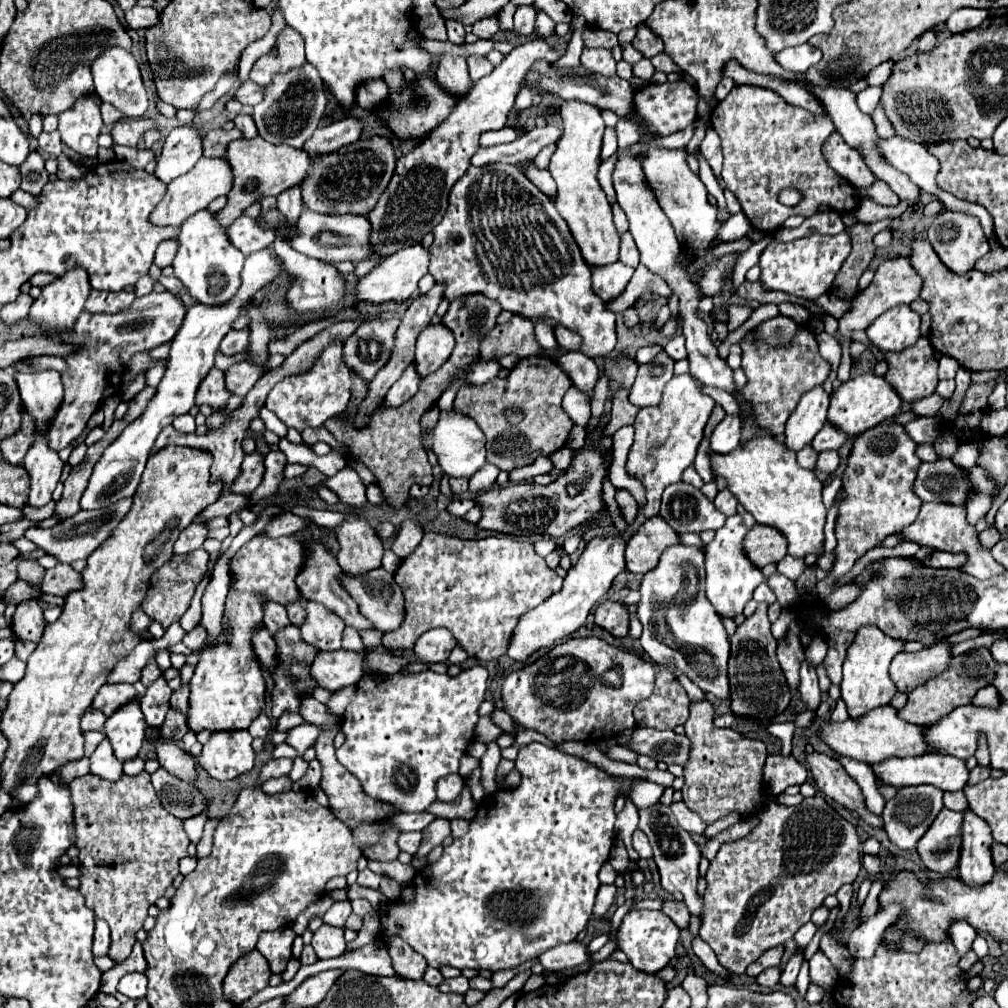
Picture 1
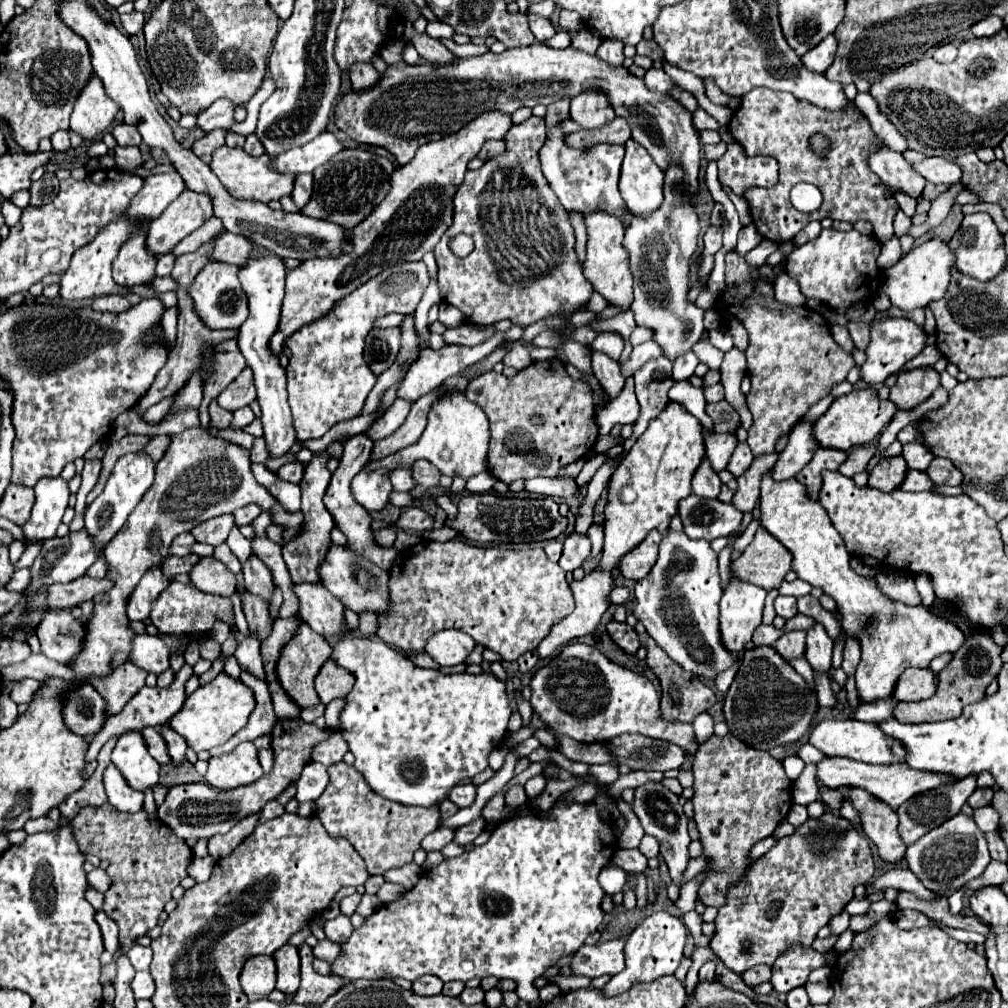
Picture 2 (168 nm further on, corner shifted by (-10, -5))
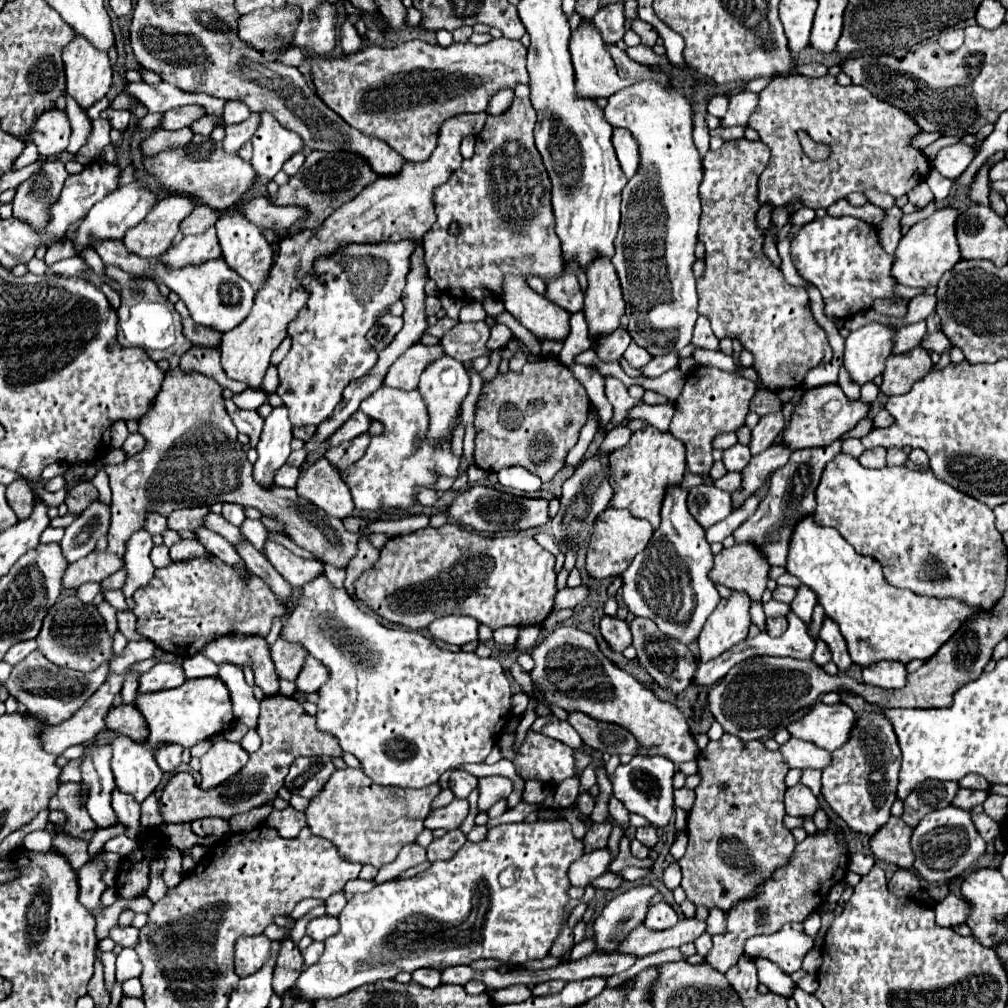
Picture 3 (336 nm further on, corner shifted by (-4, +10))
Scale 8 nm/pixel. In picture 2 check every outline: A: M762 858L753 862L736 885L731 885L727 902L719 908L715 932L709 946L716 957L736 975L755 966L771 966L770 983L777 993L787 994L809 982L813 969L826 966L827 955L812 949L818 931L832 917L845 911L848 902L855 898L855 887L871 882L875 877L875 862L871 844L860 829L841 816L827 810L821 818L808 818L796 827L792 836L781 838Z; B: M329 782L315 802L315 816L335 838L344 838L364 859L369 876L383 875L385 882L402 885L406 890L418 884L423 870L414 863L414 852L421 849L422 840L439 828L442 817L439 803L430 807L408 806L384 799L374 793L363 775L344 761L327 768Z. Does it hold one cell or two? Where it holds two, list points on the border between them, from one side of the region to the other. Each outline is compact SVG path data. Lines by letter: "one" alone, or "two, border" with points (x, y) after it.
A: two, border (810, 946), (795, 943), (789, 946), (770, 965)
B: two, border (413, 861), (391, 868), (383, 875)

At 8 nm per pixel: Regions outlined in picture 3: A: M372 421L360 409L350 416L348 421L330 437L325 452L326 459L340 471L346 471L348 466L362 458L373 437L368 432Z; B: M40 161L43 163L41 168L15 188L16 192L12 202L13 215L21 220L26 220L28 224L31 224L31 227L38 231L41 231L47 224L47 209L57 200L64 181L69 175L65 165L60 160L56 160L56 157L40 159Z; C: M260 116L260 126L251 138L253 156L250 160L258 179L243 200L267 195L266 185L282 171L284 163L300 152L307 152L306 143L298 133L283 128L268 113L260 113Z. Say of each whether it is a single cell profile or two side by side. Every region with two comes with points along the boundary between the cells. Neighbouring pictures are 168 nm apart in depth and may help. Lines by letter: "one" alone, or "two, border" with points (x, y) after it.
A: two, border (367, 432), (364, 431), (352, 439), (346, 439), (336, 446), (328, 448)
B: one
C: one

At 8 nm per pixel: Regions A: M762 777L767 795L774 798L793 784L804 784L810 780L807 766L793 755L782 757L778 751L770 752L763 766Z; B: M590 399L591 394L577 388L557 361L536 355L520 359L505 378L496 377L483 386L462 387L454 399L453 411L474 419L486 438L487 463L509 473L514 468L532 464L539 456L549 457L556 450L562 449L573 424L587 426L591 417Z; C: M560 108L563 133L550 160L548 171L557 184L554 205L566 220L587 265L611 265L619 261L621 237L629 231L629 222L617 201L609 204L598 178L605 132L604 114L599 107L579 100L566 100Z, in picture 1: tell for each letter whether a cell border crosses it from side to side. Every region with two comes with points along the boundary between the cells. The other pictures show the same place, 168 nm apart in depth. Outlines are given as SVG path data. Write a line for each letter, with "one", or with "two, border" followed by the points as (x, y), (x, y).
A: one
B: two, border (572, 383), (562, 398), (561, 407), (573, 423)
C: two, border (611, 205), (612, 220), (620, 237)

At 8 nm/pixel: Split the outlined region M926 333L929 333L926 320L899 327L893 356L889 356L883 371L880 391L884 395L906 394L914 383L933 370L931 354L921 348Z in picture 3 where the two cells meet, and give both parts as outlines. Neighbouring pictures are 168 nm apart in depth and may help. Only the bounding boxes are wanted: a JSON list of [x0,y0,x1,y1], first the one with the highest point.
[[893,320,929,354],[880,347,934,396]]

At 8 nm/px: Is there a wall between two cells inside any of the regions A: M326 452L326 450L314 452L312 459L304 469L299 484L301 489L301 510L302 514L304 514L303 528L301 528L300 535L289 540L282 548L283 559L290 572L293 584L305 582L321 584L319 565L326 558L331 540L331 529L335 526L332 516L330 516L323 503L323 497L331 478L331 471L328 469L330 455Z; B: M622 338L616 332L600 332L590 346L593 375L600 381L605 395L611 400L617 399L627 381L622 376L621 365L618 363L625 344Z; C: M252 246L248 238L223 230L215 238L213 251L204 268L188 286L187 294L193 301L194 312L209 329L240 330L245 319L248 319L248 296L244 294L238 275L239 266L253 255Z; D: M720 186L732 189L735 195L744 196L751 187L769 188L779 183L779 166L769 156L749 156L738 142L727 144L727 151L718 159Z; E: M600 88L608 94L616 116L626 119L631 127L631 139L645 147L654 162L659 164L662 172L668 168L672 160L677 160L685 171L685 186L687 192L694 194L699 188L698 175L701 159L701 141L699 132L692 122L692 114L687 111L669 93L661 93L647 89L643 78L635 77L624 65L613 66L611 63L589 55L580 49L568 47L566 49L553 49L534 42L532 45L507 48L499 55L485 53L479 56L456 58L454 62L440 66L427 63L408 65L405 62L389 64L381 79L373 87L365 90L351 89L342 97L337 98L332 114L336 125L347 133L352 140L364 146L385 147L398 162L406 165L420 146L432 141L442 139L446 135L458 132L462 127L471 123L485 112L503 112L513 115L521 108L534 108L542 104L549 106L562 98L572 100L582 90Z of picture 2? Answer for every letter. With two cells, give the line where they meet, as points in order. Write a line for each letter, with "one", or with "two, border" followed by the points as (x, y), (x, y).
A: one
B: two, border (590, 349), (599, 350), (617, 362)
C: two, border (208, 261), (227, 262), (238, 266)
D: one
E: one

